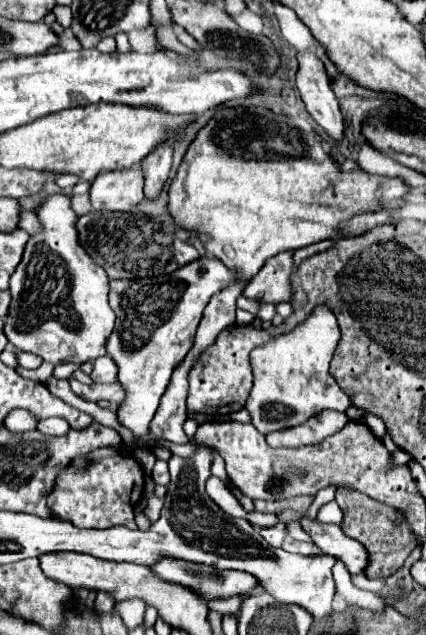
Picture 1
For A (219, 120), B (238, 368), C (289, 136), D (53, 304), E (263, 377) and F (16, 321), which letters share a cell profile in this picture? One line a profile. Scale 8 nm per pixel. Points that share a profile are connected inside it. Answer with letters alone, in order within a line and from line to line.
A C
B
D F
E

